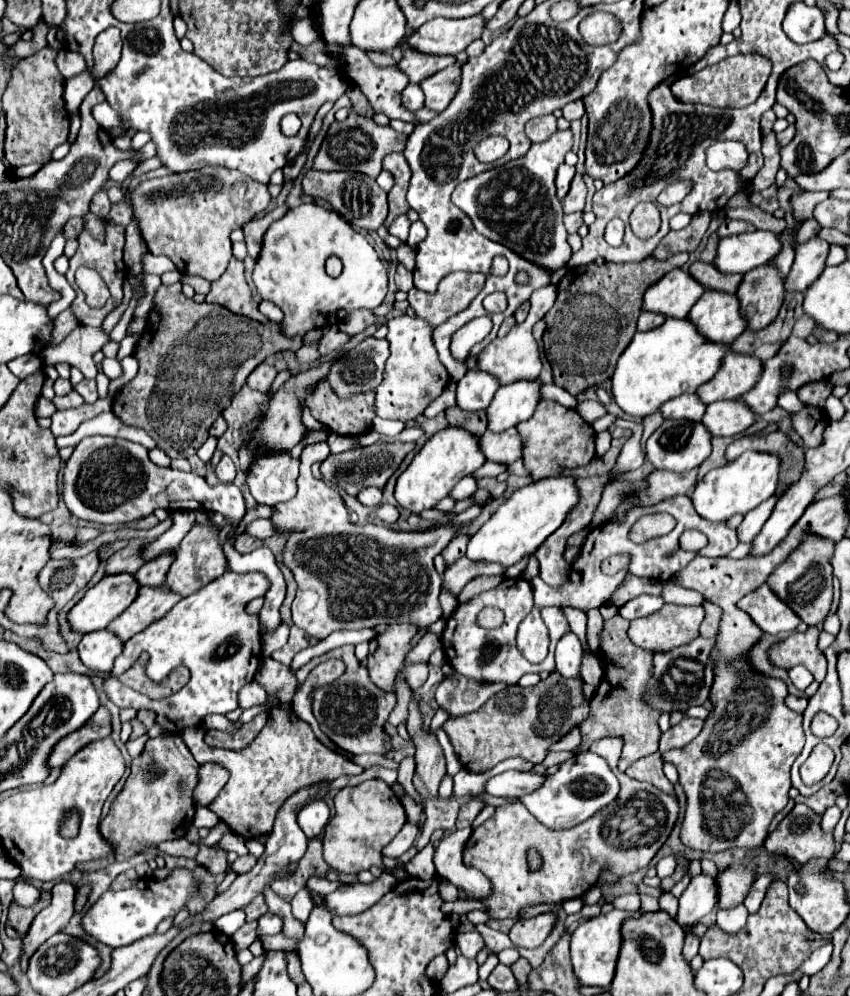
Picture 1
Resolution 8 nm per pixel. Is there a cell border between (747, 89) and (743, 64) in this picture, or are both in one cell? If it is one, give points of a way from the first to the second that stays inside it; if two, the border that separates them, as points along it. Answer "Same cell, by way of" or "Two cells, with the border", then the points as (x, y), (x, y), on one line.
Same cell, by way of (737, 81)

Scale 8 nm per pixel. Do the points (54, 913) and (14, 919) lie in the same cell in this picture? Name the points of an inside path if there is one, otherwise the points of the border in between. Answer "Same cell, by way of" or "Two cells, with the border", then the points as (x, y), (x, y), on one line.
Two cells, with the border (22, 936), (28, 932), (36, 915), (44, 907), (50, 905), (52, 900), (51, 892)

